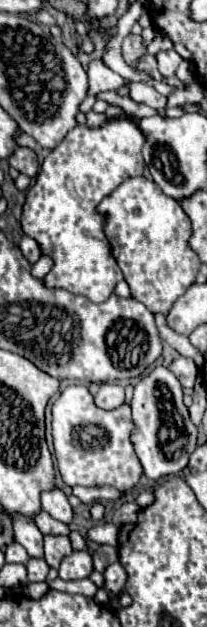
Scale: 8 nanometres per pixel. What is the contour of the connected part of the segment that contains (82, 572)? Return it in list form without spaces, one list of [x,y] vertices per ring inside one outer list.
[[[73,551],[61,561],[59,577],[63,581],[75,581],[85,579],[93,573],[93,557],[87,551]]]

